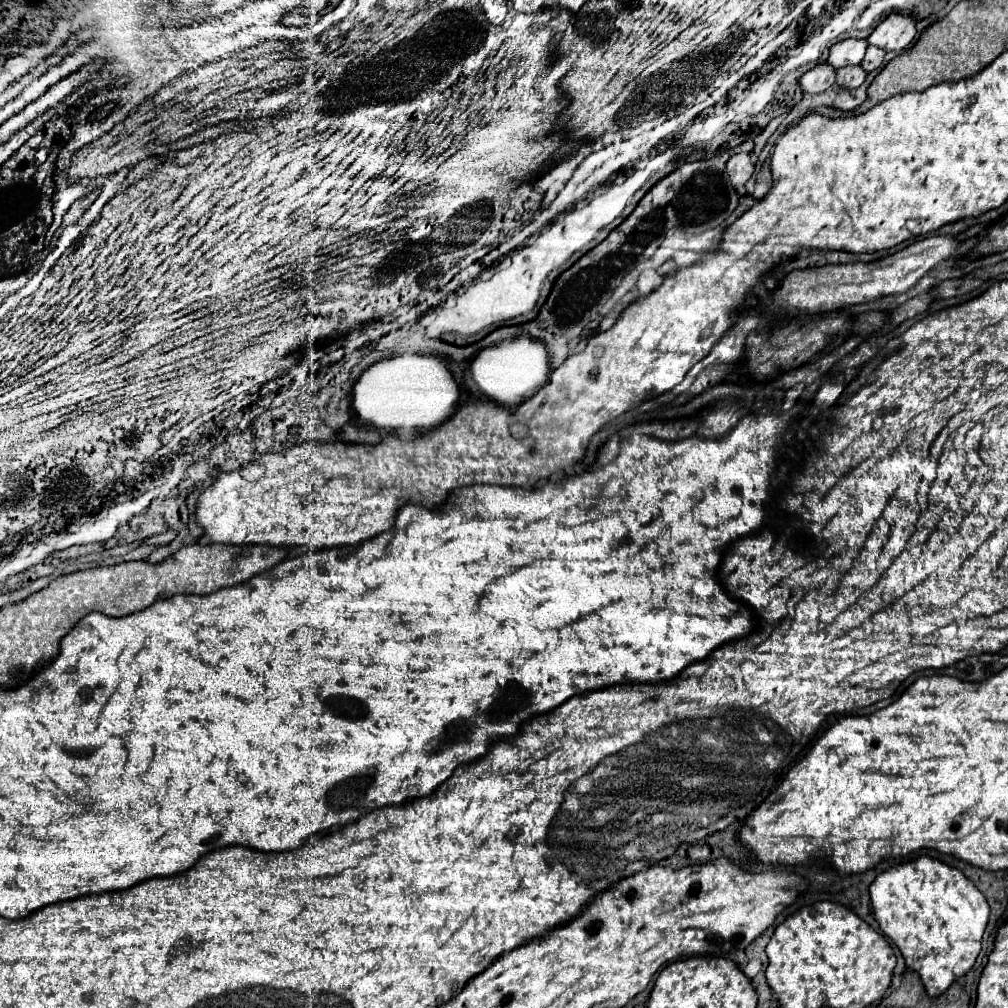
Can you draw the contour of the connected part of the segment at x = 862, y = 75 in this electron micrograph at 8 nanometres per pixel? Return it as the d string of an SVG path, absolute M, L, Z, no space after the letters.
M846 66L836 74L836 84L844 88L858 88L866 80L866 72L862 66Z

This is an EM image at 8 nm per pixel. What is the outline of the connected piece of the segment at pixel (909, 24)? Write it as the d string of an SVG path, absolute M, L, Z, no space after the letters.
M890 14L884 22L880 22L874 32L868 36L868 44L878 46L886 52L904 50L916 36L916 26L910 16Z

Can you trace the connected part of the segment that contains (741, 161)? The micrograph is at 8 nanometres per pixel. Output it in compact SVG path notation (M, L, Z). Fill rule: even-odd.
M734 154L728 162L726 162L726 172L730 176L732 186L744 186L752 174L754 174L754 164L750 160L748 154Z

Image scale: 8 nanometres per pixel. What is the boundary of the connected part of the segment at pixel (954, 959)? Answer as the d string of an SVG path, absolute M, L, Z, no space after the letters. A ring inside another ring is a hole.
M922 854L912 862L892 866L878 874L870 884L870 898L872 912L880 930L898 946L906 966L920 974L928 996L940 996L956 978L964 976L974 966L980 954L980 942L988 924L990 908L984 894L960 870Z

